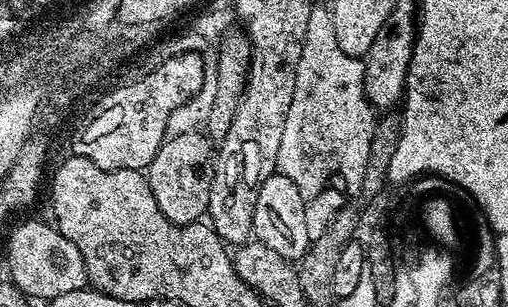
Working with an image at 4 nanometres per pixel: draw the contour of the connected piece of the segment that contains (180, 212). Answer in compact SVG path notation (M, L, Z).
M189 131L174 133L167 136L162 146L156 151L152 163L145 170L146 182L150 184L150 193L154 197L156 207L173 225L192 225L199 220L198 217L207 212L210 207L210 175L212 172L212 142L205 132Z

